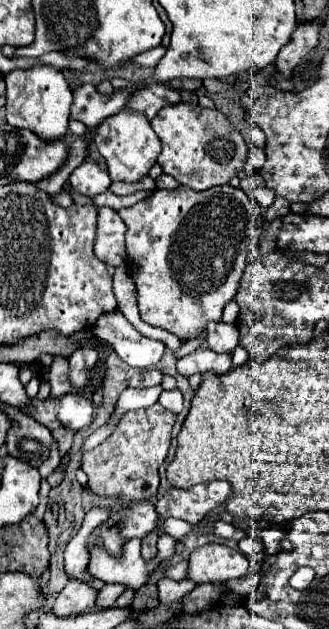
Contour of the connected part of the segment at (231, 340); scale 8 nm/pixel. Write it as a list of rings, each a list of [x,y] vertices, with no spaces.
[[[209,322],[205,340],[215,352],[233,352],[233,348],[239,344],[239,330],[235,324]]]

